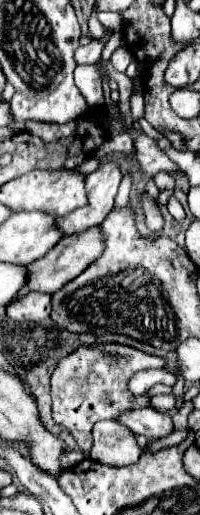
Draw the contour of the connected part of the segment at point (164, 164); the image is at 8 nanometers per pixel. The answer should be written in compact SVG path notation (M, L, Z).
M145 138L145 140L137 140L135 142L135 148L137 148L137 158L141 162L141 168L147 172L147 174L157 174L161 170L179 170L177 164L173 164L159 148L157 144L151 140L151 138Z

